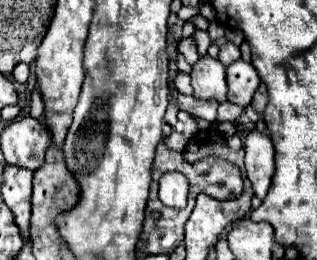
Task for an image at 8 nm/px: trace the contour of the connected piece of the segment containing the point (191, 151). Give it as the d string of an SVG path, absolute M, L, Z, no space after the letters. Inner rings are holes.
M204 130L198 132L190 138L190 144L184 150L184 159L187 162L198 162L200 158L208 158L208 156L216 156L216 158L224 158L232 164L236 164L242 174L246 174L244 168L244 150L232 150L228 148L224 136L218 130Z

